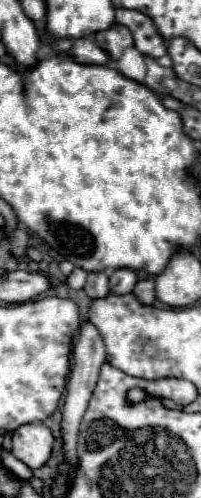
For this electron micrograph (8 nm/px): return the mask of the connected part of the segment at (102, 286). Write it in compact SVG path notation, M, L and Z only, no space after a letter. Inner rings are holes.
M102 270L102 272L90 272L84 290L86 290L86 294L90 298L102 298L102 296L106 296L110 292L108 290L108 272L106 270Z

